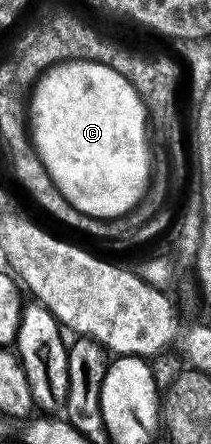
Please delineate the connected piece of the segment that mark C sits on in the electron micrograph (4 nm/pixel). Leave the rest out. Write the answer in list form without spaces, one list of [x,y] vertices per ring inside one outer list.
[[[66,62],[63,66],[56,66],[54,69],[43,74],[38,85],[32,91],[32,101],[28,106],[28,114],[32,119],[32,137],[34,146],[38,149],[38,156],[44,160],[44,164],[50,173],[50,181],[58,185],[58,190],[66,197],[81,214],[90,218],[113,220],[124,218],[130,215],[141,205],[149,193],[152,183],[152,171],[155,168],[155,151],[150,150],[150,134],[152,136],[152,119],[148,113],[147,103],[143,95],[136,92],[126,77],[114,70],[113,65],[92,64],[91,62]]]

